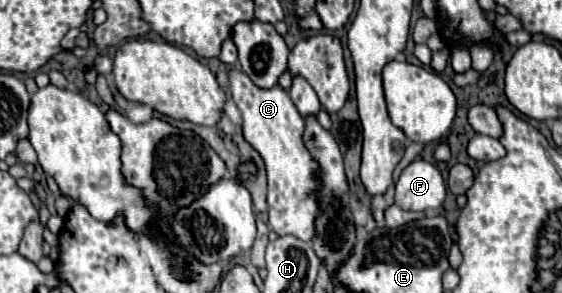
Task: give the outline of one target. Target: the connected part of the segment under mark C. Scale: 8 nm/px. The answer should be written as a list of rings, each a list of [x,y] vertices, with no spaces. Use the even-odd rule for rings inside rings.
[[[231,69],[227,75],[231,99],[243,115],[243,135],[253,149],[259,151],[267,167],[269,227],[279,237],[293,235],[301,241],[311,241],[313,221],[317,217],[317,179],[313,177],[317,165],[313,165],[313,159],[301,141],[305,127],[303,117],[283,87],[275,85],[271,89],[261,89],[241,69]]]

